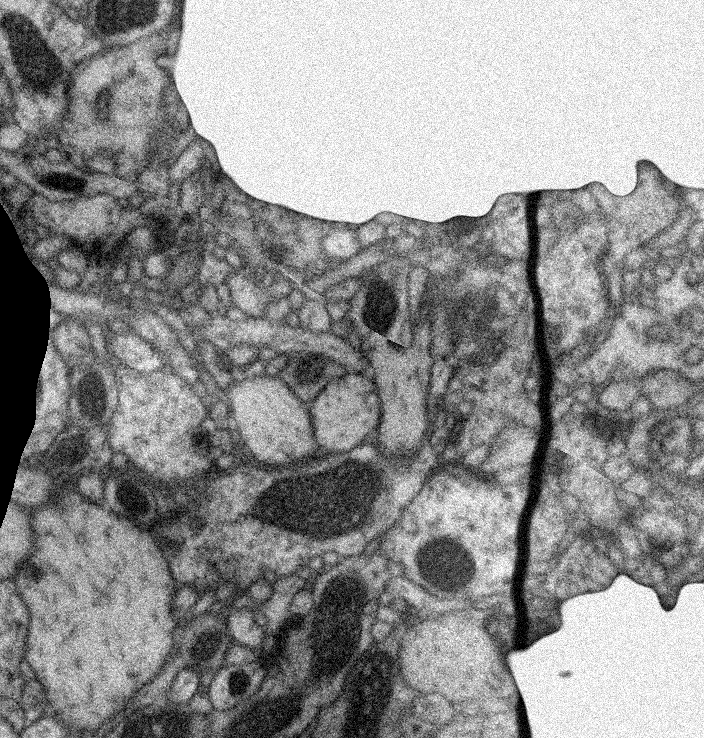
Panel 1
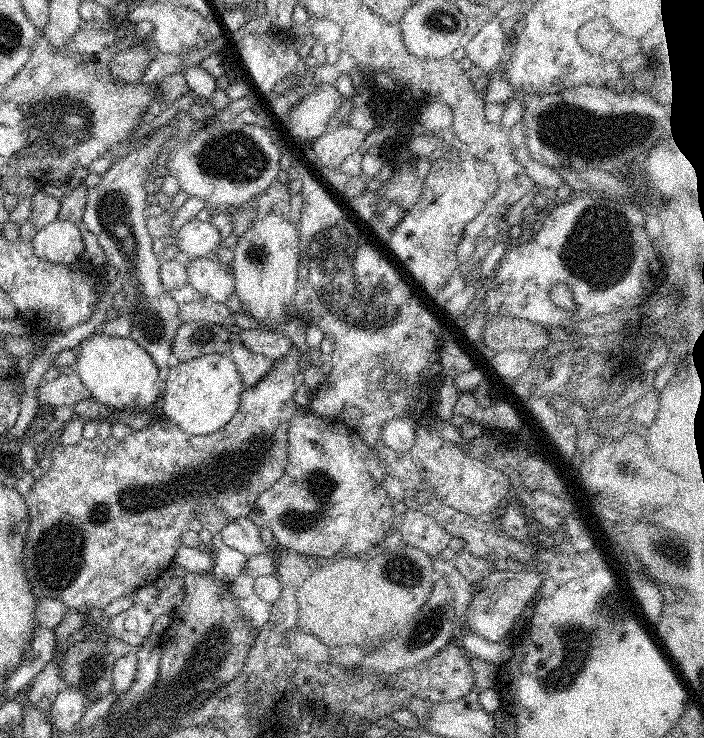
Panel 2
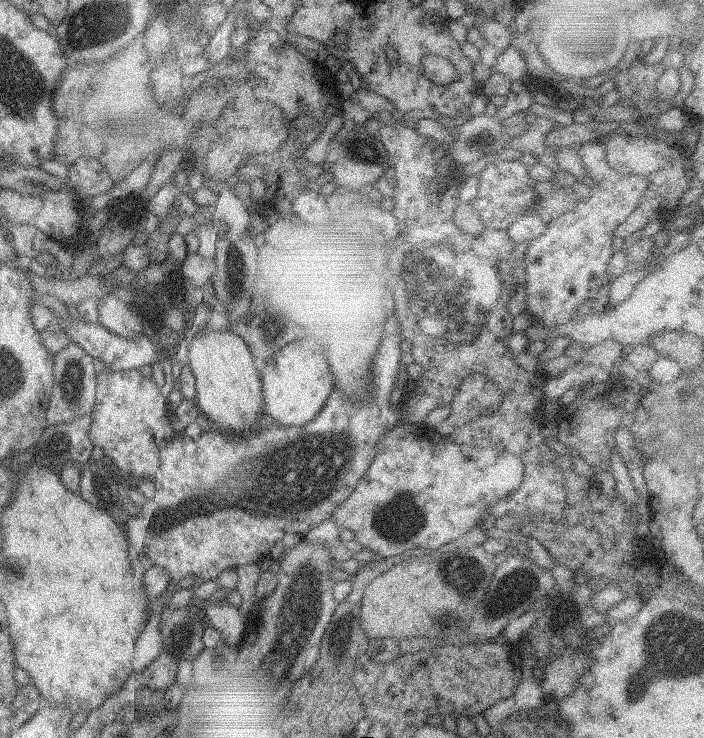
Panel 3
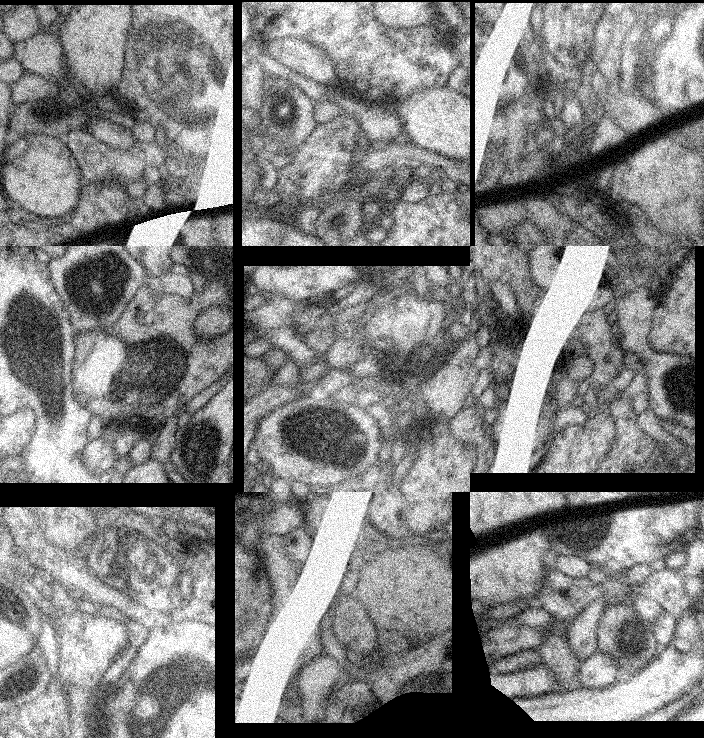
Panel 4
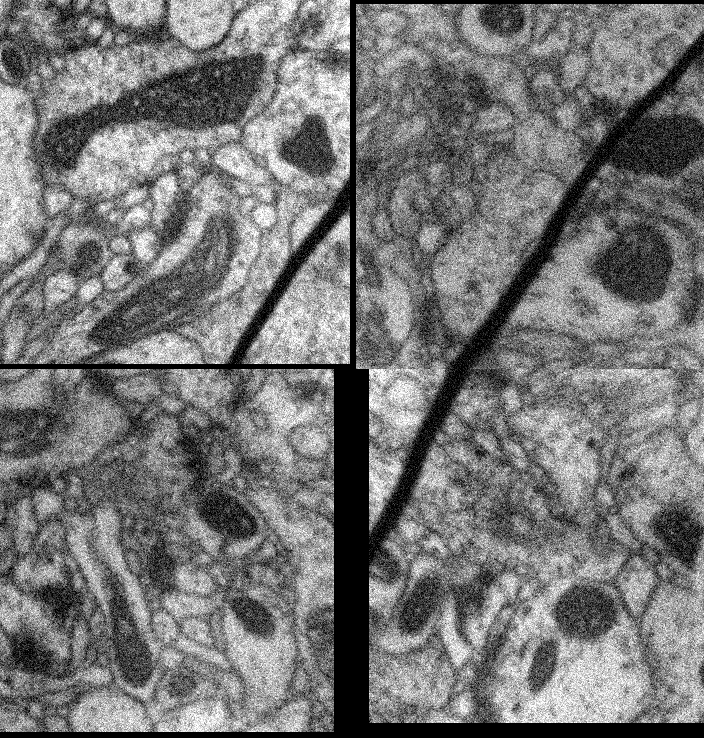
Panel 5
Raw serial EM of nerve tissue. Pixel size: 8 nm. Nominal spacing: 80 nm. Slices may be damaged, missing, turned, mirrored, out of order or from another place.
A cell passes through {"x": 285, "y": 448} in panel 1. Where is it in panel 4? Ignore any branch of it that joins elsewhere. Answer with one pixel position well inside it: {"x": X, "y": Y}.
{"x": 443, "y": 121}

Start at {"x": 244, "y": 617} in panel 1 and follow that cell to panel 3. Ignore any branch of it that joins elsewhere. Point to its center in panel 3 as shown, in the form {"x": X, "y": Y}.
{"x": 227, "y": 619}

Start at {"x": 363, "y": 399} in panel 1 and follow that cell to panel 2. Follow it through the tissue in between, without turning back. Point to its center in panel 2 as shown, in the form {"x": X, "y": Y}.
{"x": 201, "y": 396}

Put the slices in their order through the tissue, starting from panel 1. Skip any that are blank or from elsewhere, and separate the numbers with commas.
1, 3, 5, 2, 4

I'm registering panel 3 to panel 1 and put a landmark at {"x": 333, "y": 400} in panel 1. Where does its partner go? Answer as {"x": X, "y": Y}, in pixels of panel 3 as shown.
{"x": 291, "y": 364}

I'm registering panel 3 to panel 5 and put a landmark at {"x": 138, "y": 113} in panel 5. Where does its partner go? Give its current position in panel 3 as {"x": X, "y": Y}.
{"x": 224, "y": 505}

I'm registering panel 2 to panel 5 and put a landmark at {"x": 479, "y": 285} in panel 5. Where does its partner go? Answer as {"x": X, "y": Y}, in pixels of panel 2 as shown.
{"x": 438, "y": 264}

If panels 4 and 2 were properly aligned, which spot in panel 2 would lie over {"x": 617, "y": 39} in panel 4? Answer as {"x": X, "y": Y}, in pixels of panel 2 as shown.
{"x": 473, "y": 260}

